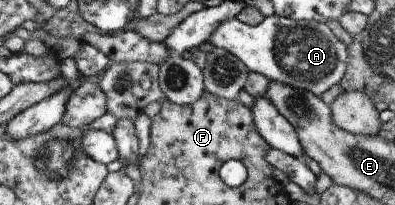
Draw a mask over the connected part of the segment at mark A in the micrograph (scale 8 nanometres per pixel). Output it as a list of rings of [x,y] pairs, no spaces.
[[[284,16],[266,17],[260,25],[248,25],[232,18],[220,24],[210,43],[228,50],[240,58],[251,72],[268,76],[271,82],[294,86],[300,90],[322,96],[335,84],[341,84],[348,70],[350,52],[327,23],[295,20]]]

